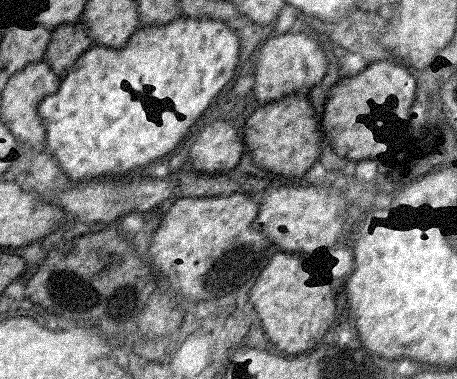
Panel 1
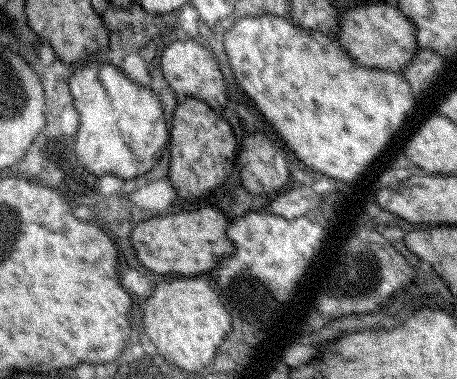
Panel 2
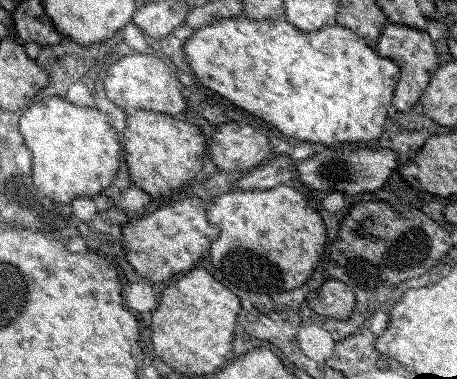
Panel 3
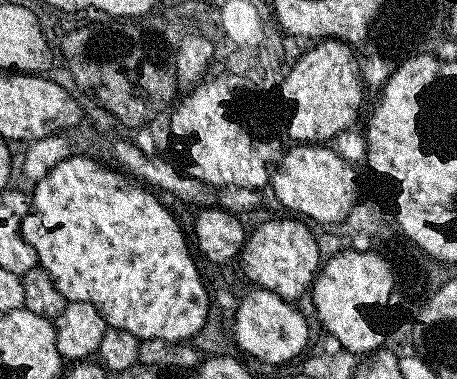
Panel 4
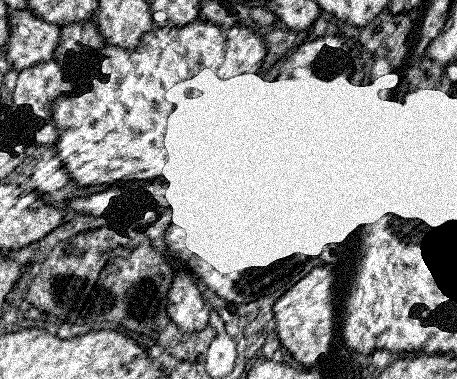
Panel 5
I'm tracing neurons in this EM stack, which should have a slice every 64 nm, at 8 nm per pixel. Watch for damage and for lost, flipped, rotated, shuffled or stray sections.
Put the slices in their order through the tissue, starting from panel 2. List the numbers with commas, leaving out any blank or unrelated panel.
2, 3, 1, 5, 4

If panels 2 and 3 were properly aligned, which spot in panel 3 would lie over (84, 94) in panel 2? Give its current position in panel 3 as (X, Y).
(35, 130)

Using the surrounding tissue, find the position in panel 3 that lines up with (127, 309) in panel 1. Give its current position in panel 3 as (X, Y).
(358, 279)

